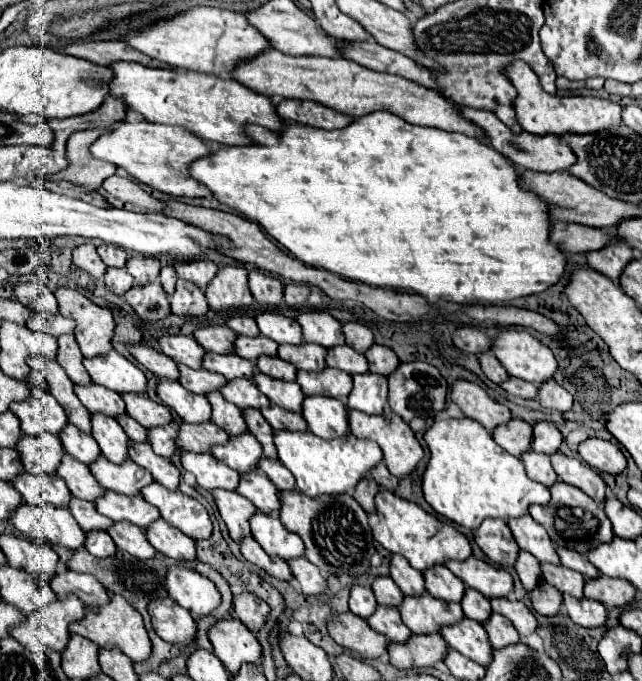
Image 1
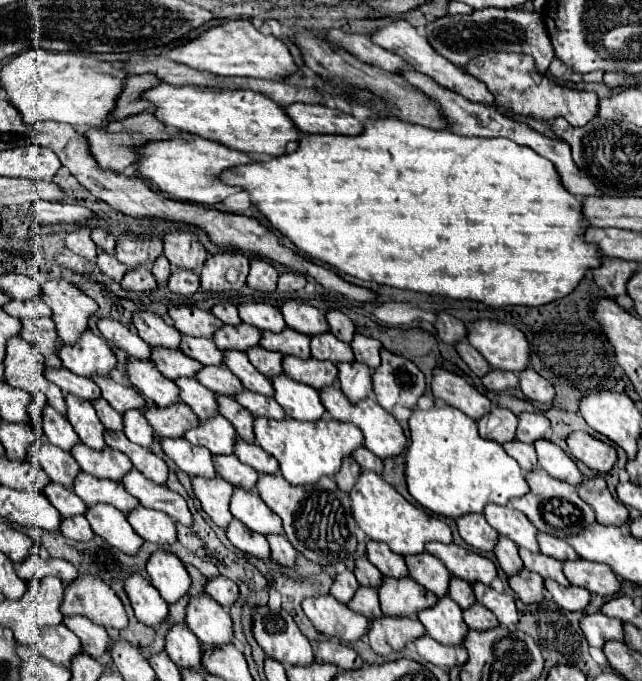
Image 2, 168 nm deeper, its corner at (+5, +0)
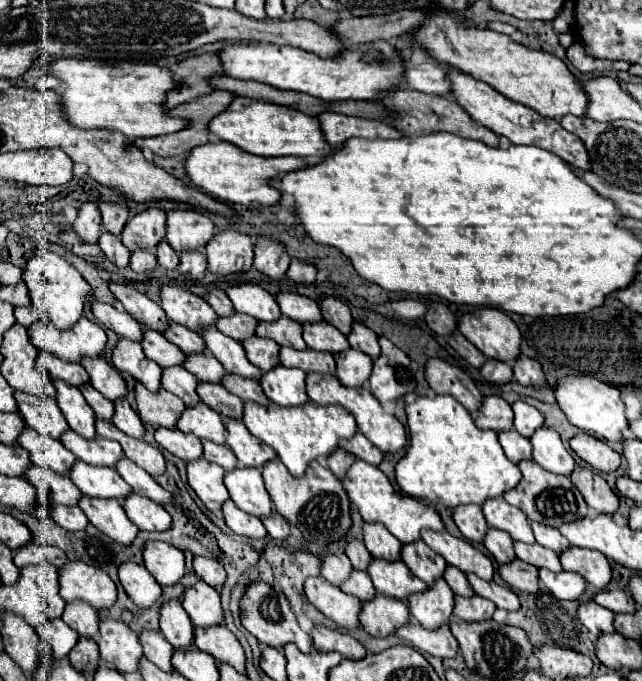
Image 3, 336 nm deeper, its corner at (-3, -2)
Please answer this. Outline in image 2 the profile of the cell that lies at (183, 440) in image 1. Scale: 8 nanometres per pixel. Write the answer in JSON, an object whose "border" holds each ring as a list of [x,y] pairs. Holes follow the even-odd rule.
{"border":[[[183,403],[171,405],[169,409],[161,409],[161,407],[147,409],[143,415],[149,419],[151,427],[159,437],[169,437],[169,439],[183,437],[185,431],[195,429],[201,423],[199,417],[193,413],[193,409],[189,409],[189,405]]]}

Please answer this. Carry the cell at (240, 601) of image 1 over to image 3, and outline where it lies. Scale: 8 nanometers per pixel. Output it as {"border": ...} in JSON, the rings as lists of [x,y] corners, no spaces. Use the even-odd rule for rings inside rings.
{"border":[[[195,555],[195,559],[193,559],[193,569],[195,569],[195,573],[197,573],[205,583],[209,583],[211,587],[219,587],[219,585],[223,585],[223,581],[225,581],[225,569],[223,569],[223,565],[221,565],[217,559],[209,559],[209,557]]]}

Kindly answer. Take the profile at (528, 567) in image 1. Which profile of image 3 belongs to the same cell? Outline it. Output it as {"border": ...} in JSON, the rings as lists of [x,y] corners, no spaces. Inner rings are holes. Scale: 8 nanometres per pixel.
{"border":[[[489,529],[485,539],[483,539],[485,549],[495,557],[497,563],[509,563],[509,559],[513,559],[513,539],[509,535],[505,535],[505,531],[501,529]]]}

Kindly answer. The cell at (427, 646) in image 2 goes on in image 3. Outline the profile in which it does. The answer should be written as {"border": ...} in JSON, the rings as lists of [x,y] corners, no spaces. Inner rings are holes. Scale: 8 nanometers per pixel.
{"border":[[[411,621],[403,627],[399,627],[395,633],[397,633],[397,637],[409,641],[409,645],[413,645],[415,649],[421,649],[421,651],[435,655],[435,657],[441,657],[441,659],[453,657],[459,651],[459,645],[447,625],[441,625],[439,629],[429,631],[429,629],[421,627],[421,623]]]}

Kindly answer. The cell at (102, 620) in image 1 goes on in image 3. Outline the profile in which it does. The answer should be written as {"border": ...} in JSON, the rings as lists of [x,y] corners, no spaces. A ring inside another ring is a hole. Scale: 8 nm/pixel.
{"border":[[[69,561],[59,571],[61,597],[71,603],[73,599],[87,601],[95,609],[107,609],[117,599],[117,587],[111,577],[99,567],[83,561]]]}

